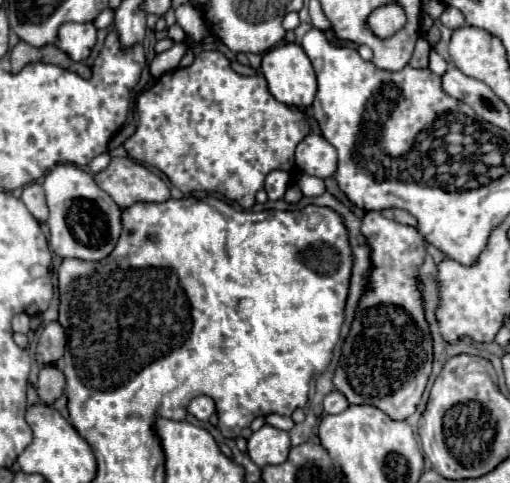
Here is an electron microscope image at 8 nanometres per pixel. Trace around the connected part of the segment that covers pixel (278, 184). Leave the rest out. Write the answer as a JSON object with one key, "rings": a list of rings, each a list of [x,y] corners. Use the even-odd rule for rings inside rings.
{"rings":[[[273,170],[267,180],[265,180],[265,192],[269,196],[269,200],[281,200],[287,186],[291,184],[293,176],[291,172],[285,172],[285,170]]]}

